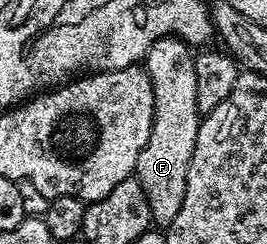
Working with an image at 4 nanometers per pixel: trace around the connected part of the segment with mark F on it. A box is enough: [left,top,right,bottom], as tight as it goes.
[134,35,200,226]

